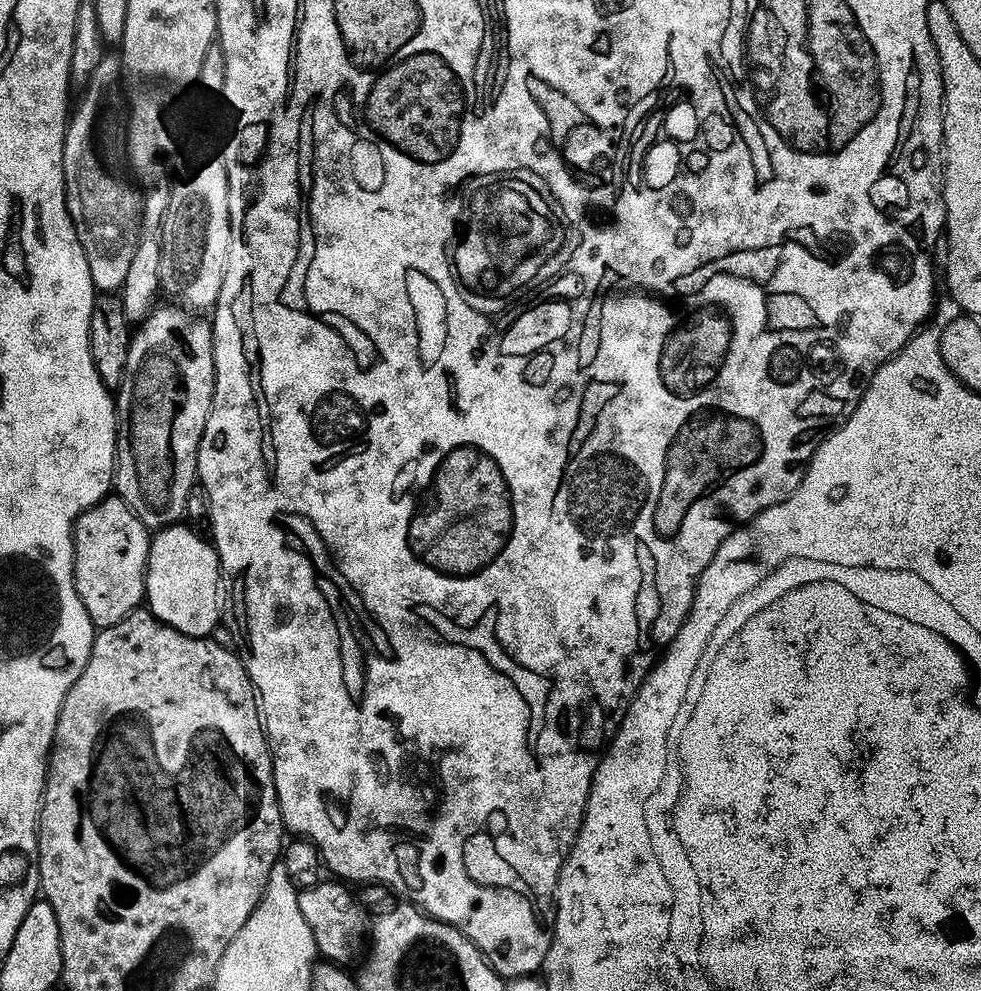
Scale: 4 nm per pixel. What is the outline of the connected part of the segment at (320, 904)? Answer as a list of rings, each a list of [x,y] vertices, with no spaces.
[[[323,880],[299,889],[298,910],[302,910],[302,918],[306,918],[310,934],[314,934],[317,953],[327,963],[349,966],[348,964],[354,963],[356,959],[361,959],[370,924],[366,916],[364,920],[364,912],[360,909],[361,901],[352,897],[353,889],[347,883]]]

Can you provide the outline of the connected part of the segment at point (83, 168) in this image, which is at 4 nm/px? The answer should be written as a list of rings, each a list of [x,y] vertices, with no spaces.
[[[105,55],[101,64],[94,70],[93,76],[89,78],[88,85],[83,89],[84,97],[80,105],[73,107],[70,112],[68,127],[64,129],[64,195],[68,201],[68,213],[76,227],[76,233],[80,239],[82,250],[86,254],[86,262],[90,270],[93,289],[104,294],[119,293],[120,288],[126,282],[126,274],[130,271],[130,261],[134,259],[134,250],[138,246],[140,227],[142,226],[142,208],[144,206],[144,188],[136,185],[132,172],[128,169],[128,128],[130,132],[130,104],[126,99],[125,89],[122,87],[122,65],[115,55]]]

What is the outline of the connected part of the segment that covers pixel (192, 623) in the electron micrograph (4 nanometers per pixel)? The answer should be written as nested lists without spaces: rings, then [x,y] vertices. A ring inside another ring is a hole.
[[[185,526],[161,528],[151,537],[148,546],[148,573],[144,579],[146,608],[159,618],[187,636],[208,636],[211,628],[218,624],[222,616],[222,604],[218,599],[220,583],[220,559],[216,557],[215,547],[196,532]]]

